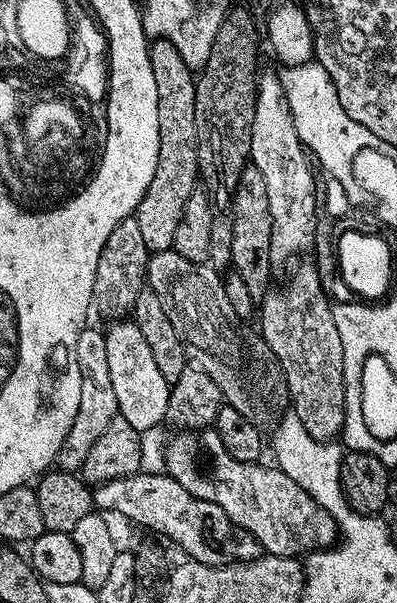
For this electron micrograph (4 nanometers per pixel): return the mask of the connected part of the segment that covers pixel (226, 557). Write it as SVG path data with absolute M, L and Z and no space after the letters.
M141 471L126 475L122 479L110 479L92 489L92 503L105 514L117 513L136 525L145 525L156 533L161 533L168 541L173 541L184 552L185 558L203 565L226 565L237 561L252 561L261 556L258 539L242 527L238 527L218 507L218 503L206 503L182 487L167 472L147 473Z

